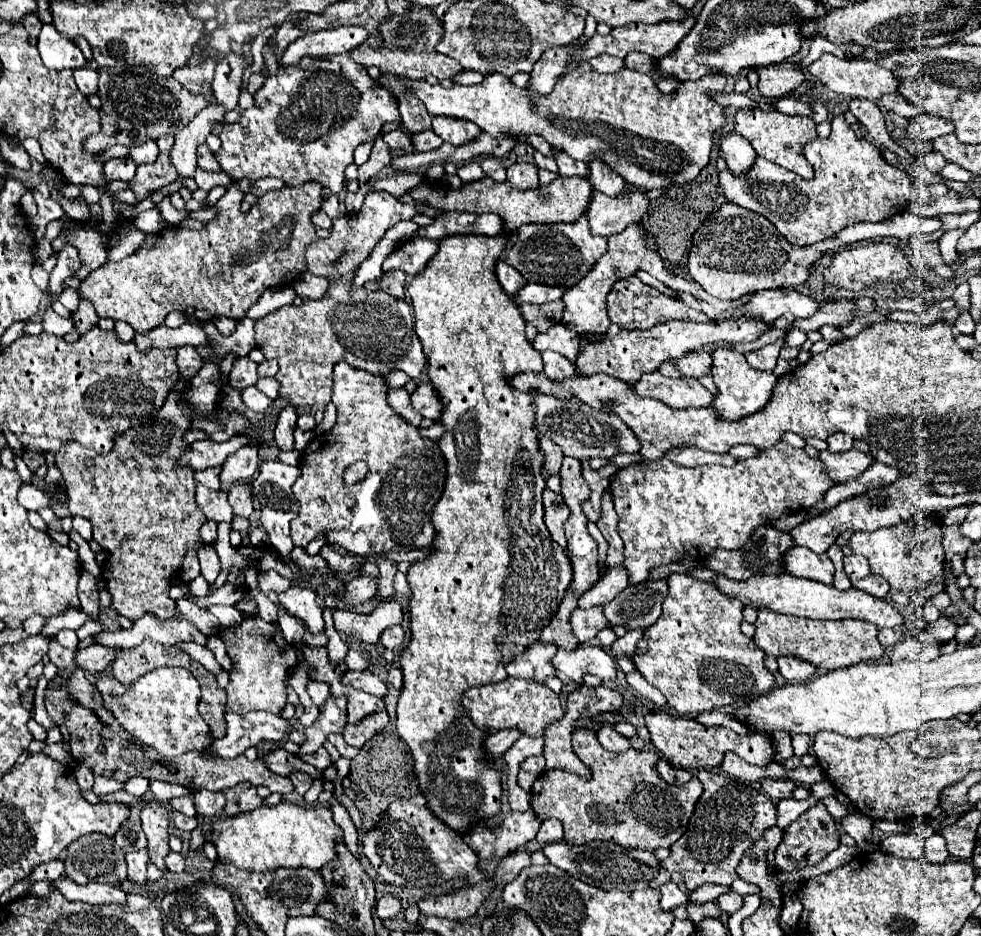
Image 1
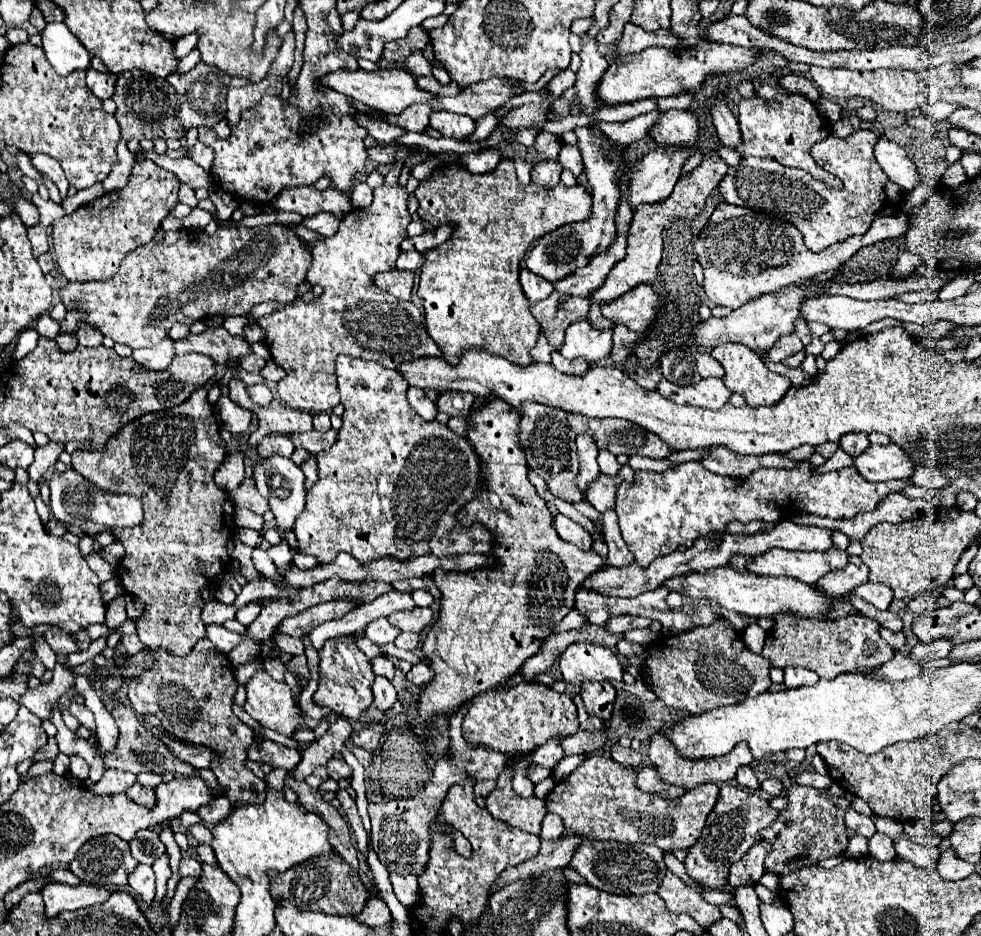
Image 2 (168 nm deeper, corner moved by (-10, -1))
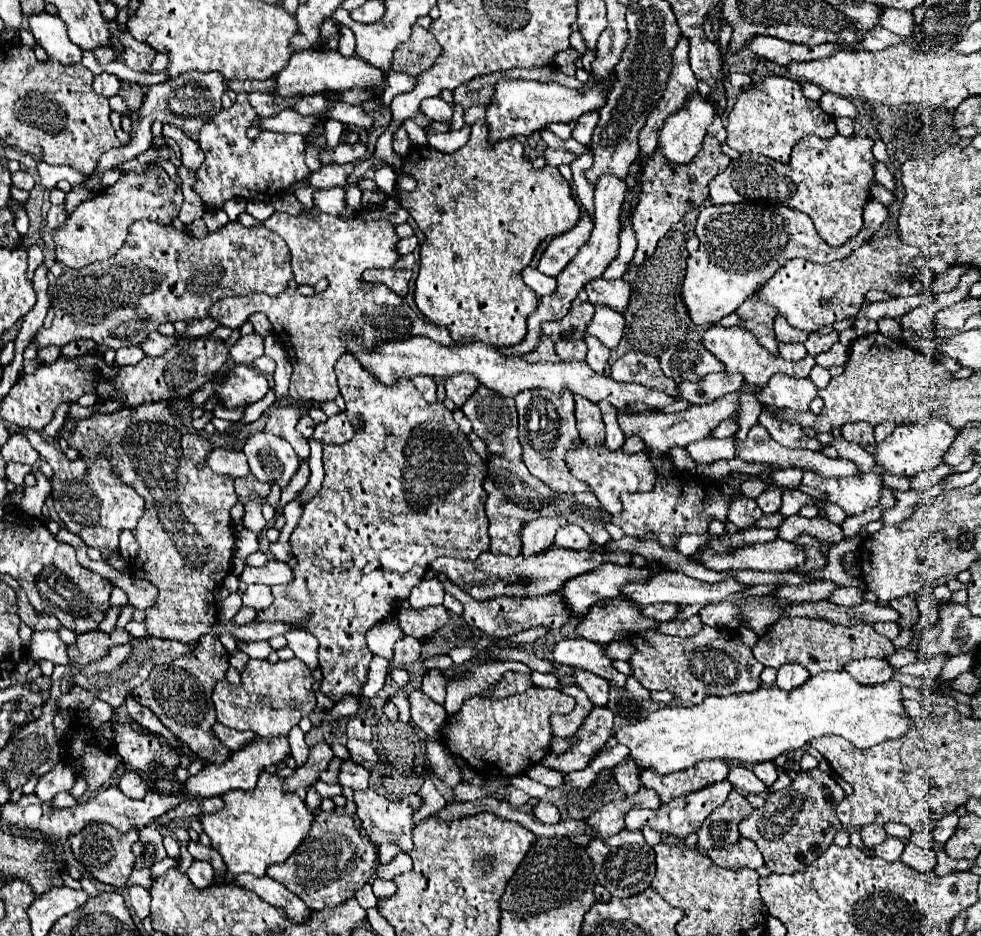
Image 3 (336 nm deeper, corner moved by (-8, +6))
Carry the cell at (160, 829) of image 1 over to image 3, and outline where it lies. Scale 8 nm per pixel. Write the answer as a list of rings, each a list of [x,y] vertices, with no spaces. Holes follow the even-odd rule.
[[[127,771],[119,781],[119,789],[131,799],[141,799],[147,793],[145,781],[141,779],[141,775],[137,771]]]

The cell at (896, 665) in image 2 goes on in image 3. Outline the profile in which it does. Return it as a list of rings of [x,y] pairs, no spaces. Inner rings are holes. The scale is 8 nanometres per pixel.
[[[857,659],[847,663],[845,671],[861,685],[879,685],[891,679],[895,667],[891,667],[885,659]]]

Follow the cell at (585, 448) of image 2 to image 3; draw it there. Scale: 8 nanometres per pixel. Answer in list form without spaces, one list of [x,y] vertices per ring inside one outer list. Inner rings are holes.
[[[575,397],[575,417],[581,439],[591,447],[599,445],[605,437],[605,425],[597,403],[587,401],[583,397]]]

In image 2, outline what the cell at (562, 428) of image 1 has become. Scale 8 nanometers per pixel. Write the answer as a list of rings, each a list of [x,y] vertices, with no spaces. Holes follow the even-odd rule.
[[[569,414],[569,428],[579,436],[581,432],[593,432],[597,448],[605,448],[615,456],[647,456],[647,458],[665,458],[671,454],[671,448],[651,434],[649,430],[621,418],[587,418]]]

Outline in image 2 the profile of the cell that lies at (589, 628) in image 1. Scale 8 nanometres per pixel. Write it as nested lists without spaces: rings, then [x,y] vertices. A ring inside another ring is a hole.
[[[619,614],[619,616],[609,616],[609,620],[603,624],[607,632],[621,634],[633,628],[647,628],[651,624],[649,618],[639,618],[639,616],[629,616],[629,614]]]

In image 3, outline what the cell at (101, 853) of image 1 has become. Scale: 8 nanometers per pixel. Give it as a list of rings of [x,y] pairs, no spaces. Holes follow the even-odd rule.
[[[91,821],[91,825],[87,825],[87,829],[75,833],[75,837],[69,837],[71,841],[71,849],[75,853],[75,859],[101,883],[111,885],[115,889],[125,887],[131,869],[133,869],[133,853],[131,853],[131,845],[139,839],[139,831],[131,829],[131,833],[119,833],[119,829],[115,829],[113,825],[95,825],[95,821]]]

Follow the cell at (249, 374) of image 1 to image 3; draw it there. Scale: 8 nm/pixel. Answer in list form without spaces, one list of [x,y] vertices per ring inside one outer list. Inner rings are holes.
[[[257,333],[241,335],[239,341],[231,347],[231,357],[235,359],[235,363],[251,365],[261,355],[263,355],[263,337]]]

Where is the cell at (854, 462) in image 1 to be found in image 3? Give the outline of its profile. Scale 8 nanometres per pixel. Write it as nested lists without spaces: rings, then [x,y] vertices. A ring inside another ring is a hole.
[[[927,419],[927,421],[919,421],[919,423],[899,425],[885,441],[875,445],[877,451],[873,457],[889,473],[911,477],[915,473],[921,473],[925,469],[933,469],[939,463],[943,463],[943,457],[945,457],[947,449],[953,445],[957,435],[959,435],[957,429],[953,429],[951,425],[947,425],[945,421],[939,421],[939,419]]]

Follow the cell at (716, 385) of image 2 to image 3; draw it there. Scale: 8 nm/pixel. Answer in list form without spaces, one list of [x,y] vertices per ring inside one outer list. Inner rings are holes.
[[[711,373],[707,375],[703,381],[699,383],[681,383],[679,391],[683,393],[683,397],[693,403],[693,405],[703,405],[703,403],[711,403],[727,393],[737,391],[743,385],[743,375],[735,373]]]

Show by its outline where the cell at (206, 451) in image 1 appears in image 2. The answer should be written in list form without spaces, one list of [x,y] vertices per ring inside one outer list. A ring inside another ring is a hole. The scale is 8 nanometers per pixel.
[[[311,430],[311,432],[307,432],[307,434],[285,434],[285,436],[289,436],[297,448],[305,448],[305,450],[309,450],[311,454],[317,454],[317,452],[321,452],[321,450],[331,448],[331,444],[333,444],[335,438],[337,438],[337,432],[335,432],[335,430],[327,430],[327,432]]]

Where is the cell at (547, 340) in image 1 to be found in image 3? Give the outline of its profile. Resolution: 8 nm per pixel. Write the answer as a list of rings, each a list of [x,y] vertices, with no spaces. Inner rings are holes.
[[[595,305],[595,317],[587,327],[587,333],[599,337],[603,345],[613,349],[619,345],[623,329],[625,329],[625,319],[621,313],[615,313],[611,307],[605,305]]]

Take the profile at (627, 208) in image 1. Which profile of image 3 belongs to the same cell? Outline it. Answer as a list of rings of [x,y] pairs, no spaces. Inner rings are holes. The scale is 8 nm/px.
[[[699,91],[691,93],[687,105],[673,113],[659,133],[663,155],[673,163],[689,163],[701,149],[707,127],[715,119],[715,105]]]

